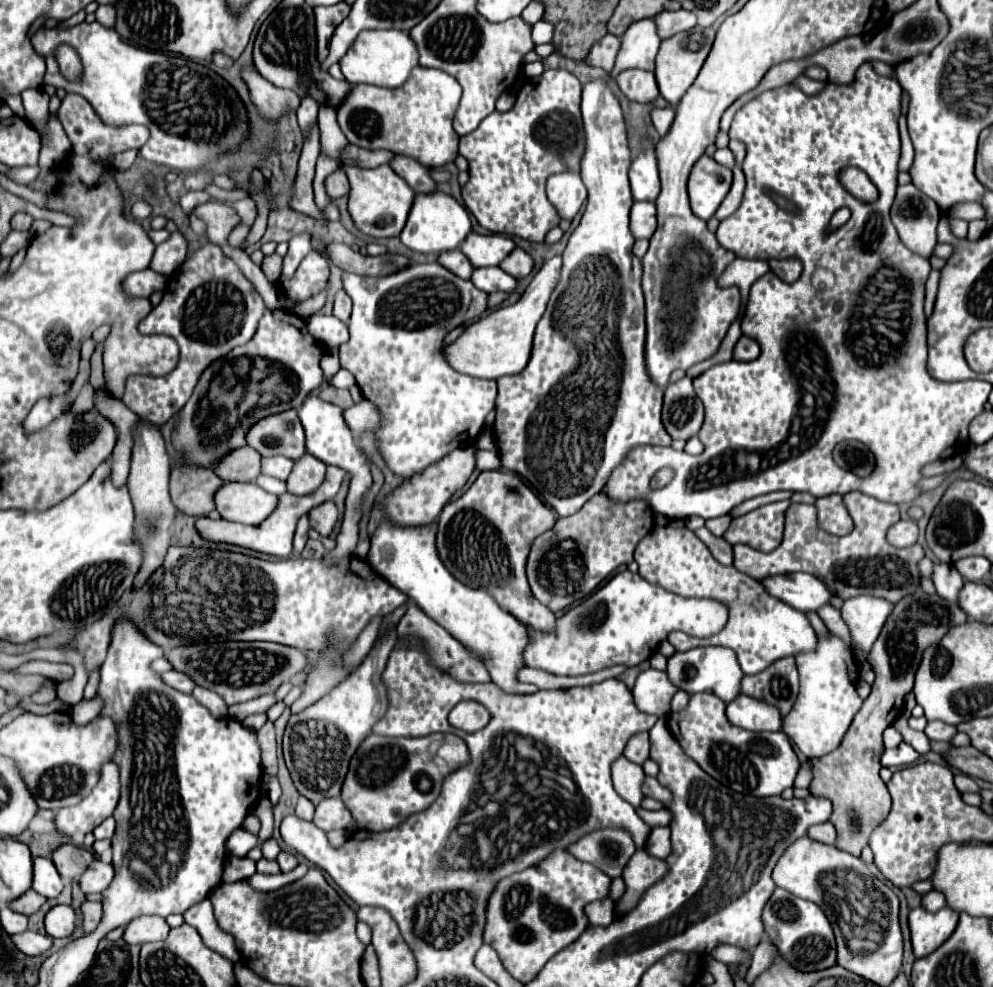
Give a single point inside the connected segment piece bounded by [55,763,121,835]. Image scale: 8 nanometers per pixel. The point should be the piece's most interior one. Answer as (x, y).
(84, 817)

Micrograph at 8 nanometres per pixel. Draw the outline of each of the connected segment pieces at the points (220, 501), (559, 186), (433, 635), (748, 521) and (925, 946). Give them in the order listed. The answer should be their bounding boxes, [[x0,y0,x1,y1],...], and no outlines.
[[213,483,277,525],[547,171,587,221],[397,603,491,683],[723,501,787,551],[909,907,959,957]]

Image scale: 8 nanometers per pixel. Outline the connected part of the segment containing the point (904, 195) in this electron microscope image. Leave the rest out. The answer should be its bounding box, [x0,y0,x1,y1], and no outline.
[891,185,939,257]

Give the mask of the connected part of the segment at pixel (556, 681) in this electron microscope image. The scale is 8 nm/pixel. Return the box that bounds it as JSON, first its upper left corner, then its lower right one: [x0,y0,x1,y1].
[519,667,625,689]

